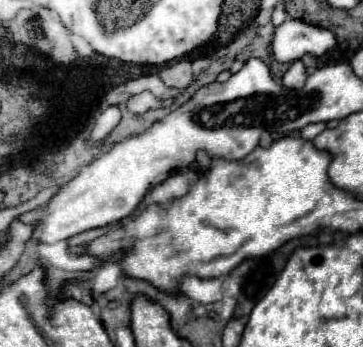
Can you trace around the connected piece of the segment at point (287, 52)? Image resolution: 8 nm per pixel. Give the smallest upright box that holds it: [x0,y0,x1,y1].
[272,18,336,64]

